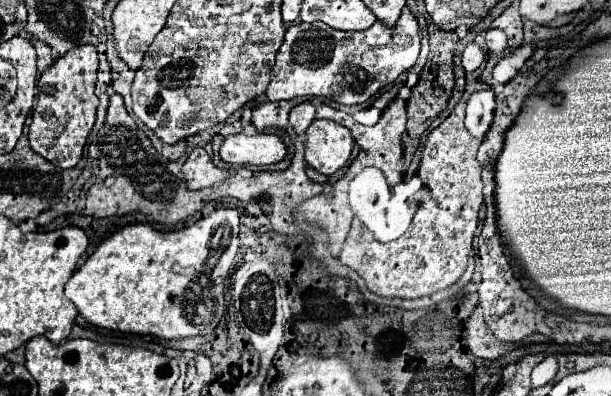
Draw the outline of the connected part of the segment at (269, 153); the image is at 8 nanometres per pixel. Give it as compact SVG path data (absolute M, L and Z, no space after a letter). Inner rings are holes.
M229 135L219 149L219 155L227 163L239 165L271 165L279 163L287 155L285 143L277 135Z

